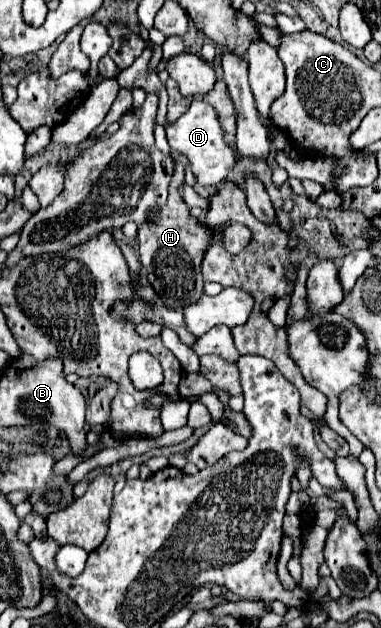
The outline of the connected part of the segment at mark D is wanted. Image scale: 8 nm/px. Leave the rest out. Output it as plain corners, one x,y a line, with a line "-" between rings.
195,99
189,111
167,127
167,141
173,151
189,159
193,175
201,185
219,185
227,177
227,167
235,163
235,151
223,141
223,131
217,123
217,115
213,107
203,99

